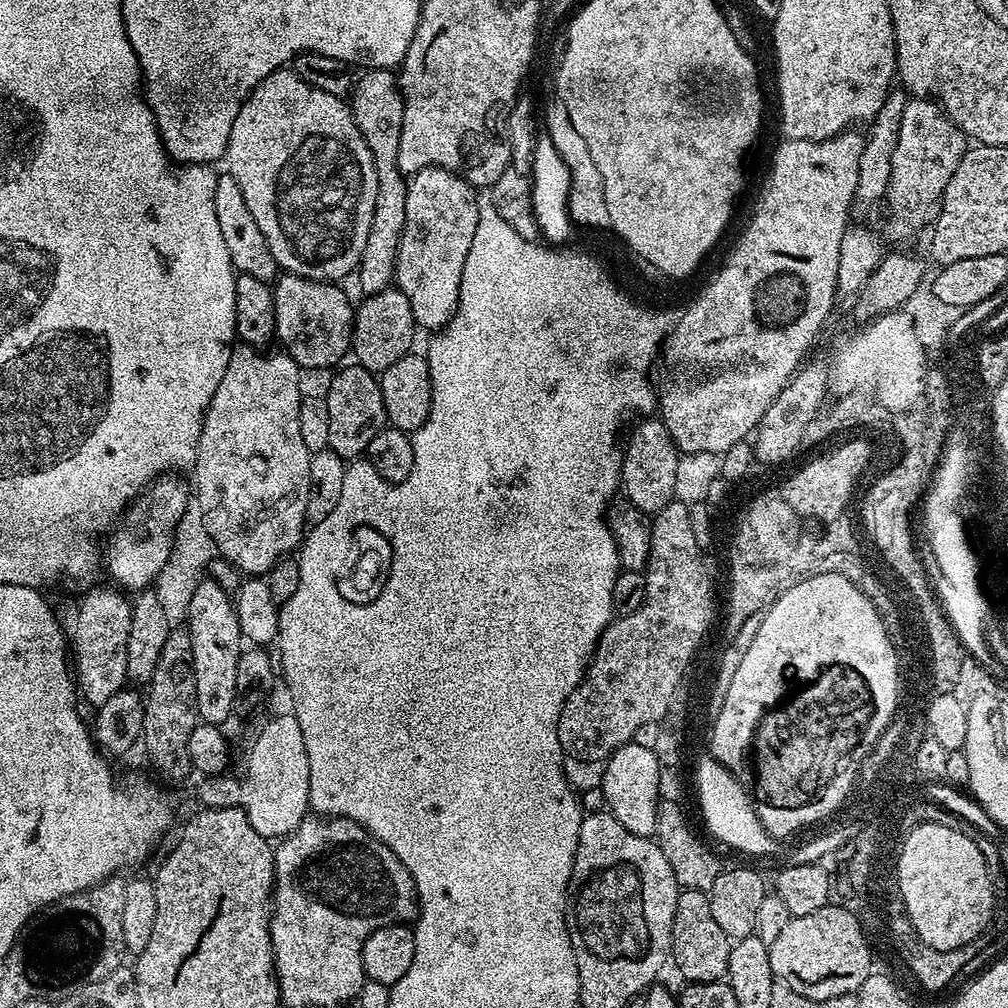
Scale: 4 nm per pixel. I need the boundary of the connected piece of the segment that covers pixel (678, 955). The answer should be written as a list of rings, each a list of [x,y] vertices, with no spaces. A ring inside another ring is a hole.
[[[685,888],[678,894],[674,906],[674,922],[672,923],[672,955],[671,963],[685,977],[685,981],[693,984],[702,982],[723,981],[728,975],[730,950],[732,944],[728,936],[722,934],[718,922],[714,922],[714,913],[710,911],[707,892],[699,892],[693,888]]]

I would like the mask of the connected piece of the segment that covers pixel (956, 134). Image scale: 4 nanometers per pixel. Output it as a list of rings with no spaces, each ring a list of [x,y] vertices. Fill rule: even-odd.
[[[927,98],[909,99],[906,110],[902,110],[902,126],[898,126],[898,146],[894,146],[894,158],[888,183],[888,236],[892,240],[908,240],[927,226],[932,226],[939,214],[940,201],[946,190],[947,182],[958,169],[966,149],[964,131],[944,113],[939,104]]]

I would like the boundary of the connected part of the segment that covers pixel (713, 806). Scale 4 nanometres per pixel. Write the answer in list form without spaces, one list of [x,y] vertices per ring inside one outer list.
[[[732,773],[725,775],[726,780],[700,780],[696,784],[700,812],[709,832],[722,843],[730,848],[734,848],[750,856],[768,856],[778,850],[779,839],[771,836],[762,826],[761,820],[757,816],[755,803],[748,795],[747,789]]]

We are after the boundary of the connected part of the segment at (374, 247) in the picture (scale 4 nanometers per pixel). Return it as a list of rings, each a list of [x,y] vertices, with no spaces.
[[[369,68],[359,73],[350,93],[352,120],[358,126],[362,138],[372,155],[374,170],[378,174],[378,198],[374,202],[374,218],[370,218],[370,234],[366,234],[366,246],[356,266],[354,280],[360,283],[361,293],[372,296],[393,287],[396,279],[398,246],[402,230],[406,226],[406,173],[398,166],[398,150],[402,138],[402,110],[404,99],[400,93],[400,81],[391,68]]]

